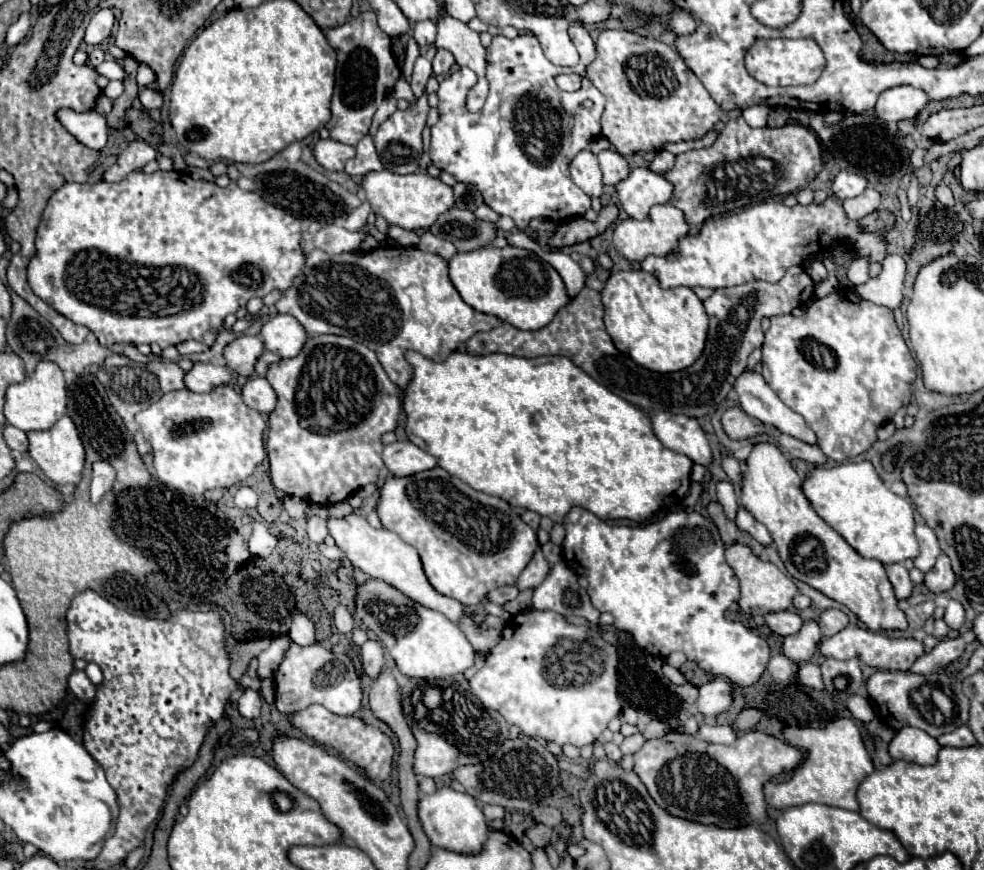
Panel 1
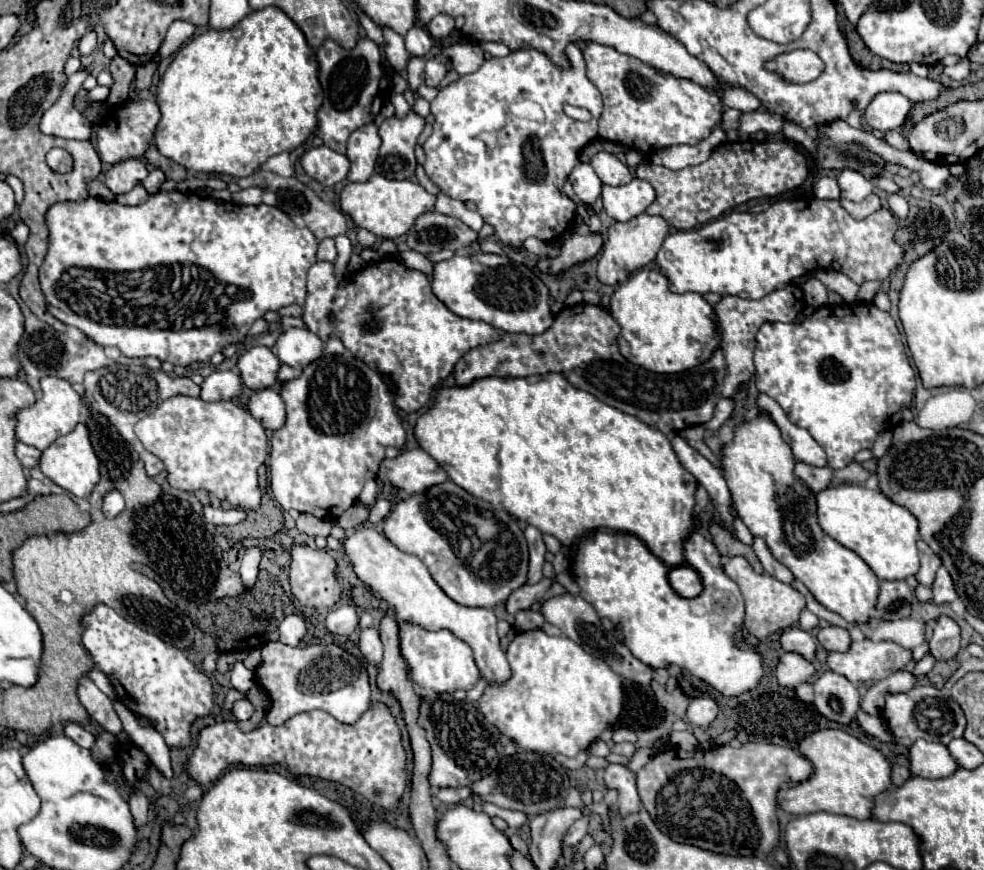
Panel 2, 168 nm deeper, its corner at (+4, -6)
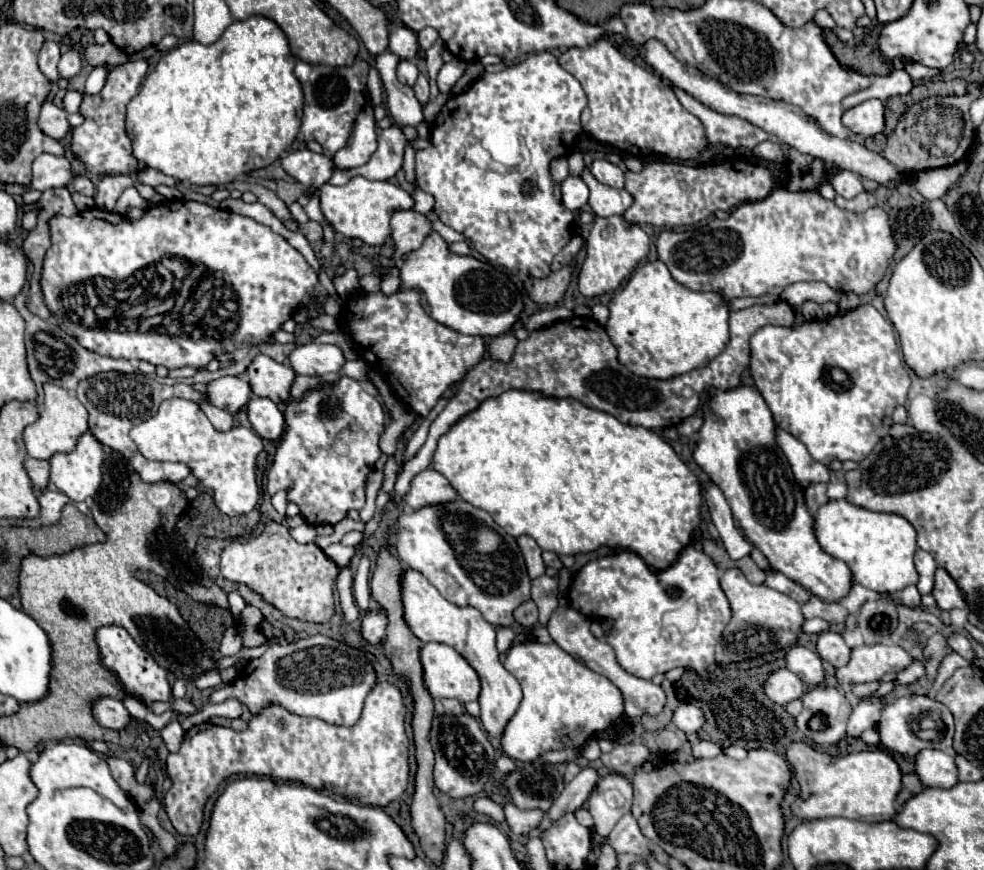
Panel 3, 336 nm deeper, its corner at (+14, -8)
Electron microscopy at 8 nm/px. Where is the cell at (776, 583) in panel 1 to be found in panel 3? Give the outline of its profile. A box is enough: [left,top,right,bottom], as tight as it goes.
[715,569,805,663]

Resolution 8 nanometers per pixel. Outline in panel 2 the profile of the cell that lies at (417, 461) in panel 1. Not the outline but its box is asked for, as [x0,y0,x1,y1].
[377,447,447,495]

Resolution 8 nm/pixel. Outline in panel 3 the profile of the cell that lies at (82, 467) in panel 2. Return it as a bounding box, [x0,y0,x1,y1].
[51,435,105,501]

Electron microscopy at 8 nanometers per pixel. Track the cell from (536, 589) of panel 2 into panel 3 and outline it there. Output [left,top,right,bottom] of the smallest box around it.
[515,601,537,629]

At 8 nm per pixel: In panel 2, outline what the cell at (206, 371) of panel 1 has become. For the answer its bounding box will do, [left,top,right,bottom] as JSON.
[201,371,243,401]

